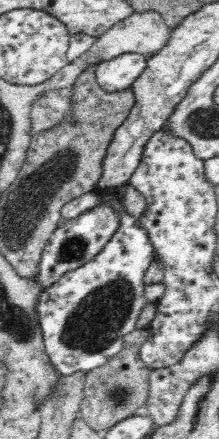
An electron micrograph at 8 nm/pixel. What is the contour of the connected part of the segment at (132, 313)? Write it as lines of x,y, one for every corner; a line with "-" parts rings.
119,185
95,193
83,193
69,201
61,210
64,219
72,219
92,209
108,206
117,216
117,227
100,253
96,254
86,265
82,265
83,267
66,273
56,283
42,288
35,299
34,307
44,339
45,356
48,357
56,373
70,375
78,370
88,371
108,363
123,349
123,337
136,329
139,315
147,304
144,295
147,285
144,277
150,264
156,259
156,255
147,229
138,218
134,218
124,208
123,200
126,192
126,185

